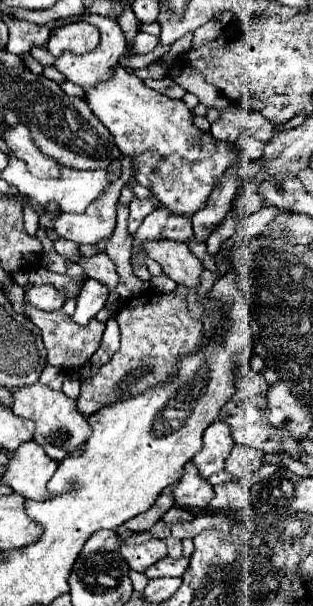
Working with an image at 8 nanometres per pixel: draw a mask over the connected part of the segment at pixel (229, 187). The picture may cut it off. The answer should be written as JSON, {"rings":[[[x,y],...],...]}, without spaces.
{"rings":[[[240,162],[228,170],[224,180],[210,194],[206,206],[202,210],[198,210],[196,214],[192,214],[192,222],[194,222],[192,240],[194,242],[206,242],[208,236],[212,234],[212,230],[216,228],[216,224],[220,224],[224,220],[224,216],[232,210],[232,200],[238,190],[238,166],[240,166]]]}

